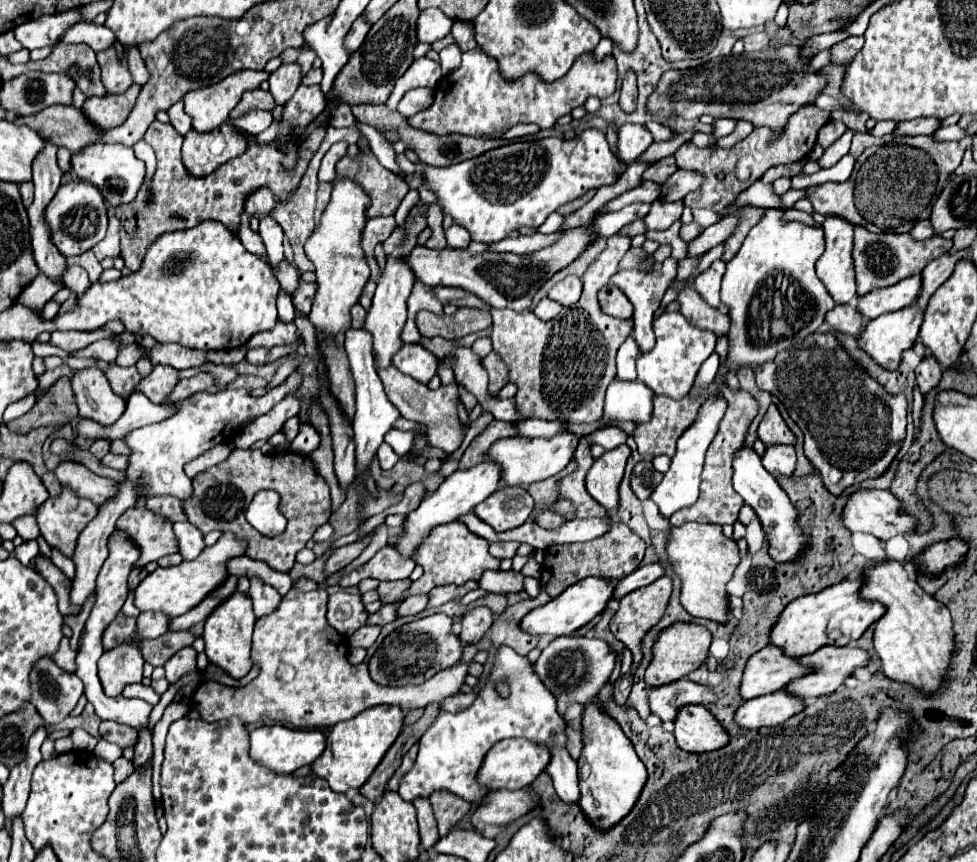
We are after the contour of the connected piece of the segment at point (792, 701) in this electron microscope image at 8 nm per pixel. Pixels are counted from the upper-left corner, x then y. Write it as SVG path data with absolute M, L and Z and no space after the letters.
M778 691L770 695L762 695L758 699L750 699L740 705L736 711L736 723L746 729L774 727L790 719L792 715L804 711L806 703L802 697L792 695L788 691Z

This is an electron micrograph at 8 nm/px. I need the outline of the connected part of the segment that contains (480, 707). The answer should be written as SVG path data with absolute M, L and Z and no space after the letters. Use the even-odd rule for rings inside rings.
M500 647L496 655L494 671L480 689L472 707L460 713L442 711L434 725L422 735L420 749L414 767L400 779L398 795L412 803L416 797L430 797L436 791L448 791L462 797L468 803L480 803L482 797L488 793L484 785L478 783L478 769L486 753L492 749L494 743L508 739L508 737L524 737L542 745L548 745L552 751L552 761L548 763L548 773L554 781L554 789L564 803L578 803L578 765L568 755L566 749L566 733L564 733L564 719L556 711L554 695L534 677L532 663L526 657L520 657L510 647ZM496 681L508 681L510 697L502 699L496 693Z

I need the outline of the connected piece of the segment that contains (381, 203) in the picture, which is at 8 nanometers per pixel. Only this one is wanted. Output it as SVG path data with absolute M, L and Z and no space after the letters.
M360 151L356 157L342 157L342 161L338 161L338 177L358 181L370 195L372 205L368 217L394 215L396 207L408 193L408 183L384 169L372 151Z

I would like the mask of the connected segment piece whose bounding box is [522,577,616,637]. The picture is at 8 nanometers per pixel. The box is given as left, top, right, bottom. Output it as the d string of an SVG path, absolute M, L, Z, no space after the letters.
M586 577L586 579L578 581L576 585L572 585L570 589L566 589L556 599L552 599L550 603L546 603L546 605L534 609L530 615L526 615L522 619L522 631L532 633L532 635L552 635L552 637L572 635L574 631L578 631L580 627L590 623L596 615L600 615L606 609L608 601L614 597L614 589L616 589L614 579Z

